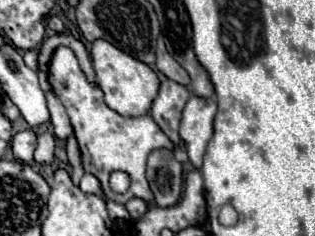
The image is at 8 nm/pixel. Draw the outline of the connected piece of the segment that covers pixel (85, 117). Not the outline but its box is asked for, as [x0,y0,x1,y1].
[49,47,175,203]

